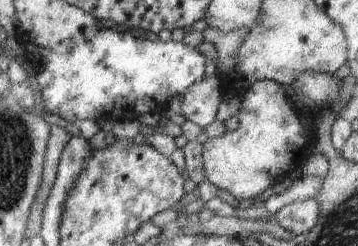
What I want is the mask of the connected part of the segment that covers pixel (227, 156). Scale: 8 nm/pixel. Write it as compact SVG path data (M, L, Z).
M272 80L256 81L244 93L244 99L237 114L239 126L236 131L226 132L222 137L210 137L203 143L204 175L214 187L227 191L237 201L255 200L269 186L284 181L292 173L292 167L298 169L300 163L303 163L314 151L318 138L316 132L318 112L302 117L289 102L288 96L289 94Z

